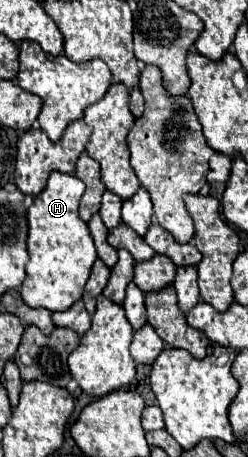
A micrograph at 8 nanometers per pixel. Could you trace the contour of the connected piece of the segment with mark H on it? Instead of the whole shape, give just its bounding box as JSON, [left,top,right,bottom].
[21,172,97,312]

